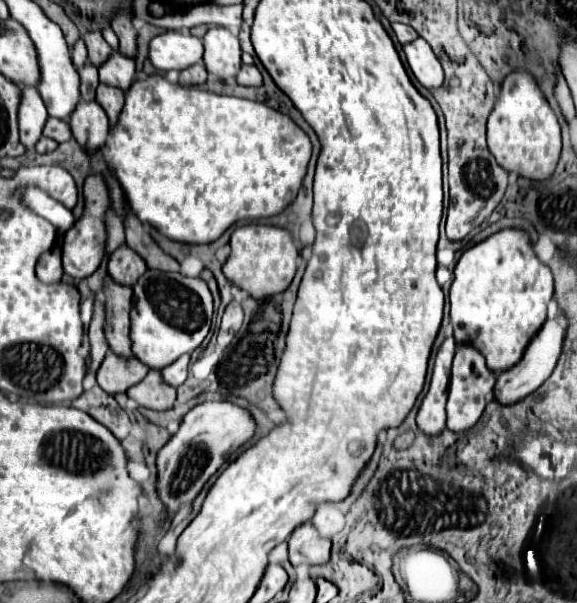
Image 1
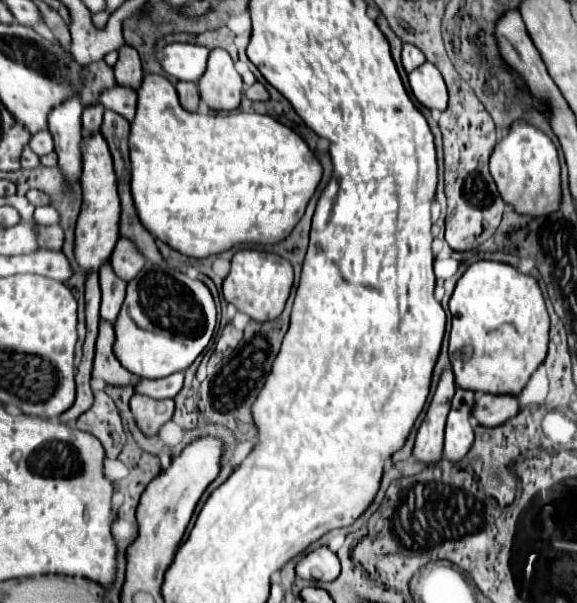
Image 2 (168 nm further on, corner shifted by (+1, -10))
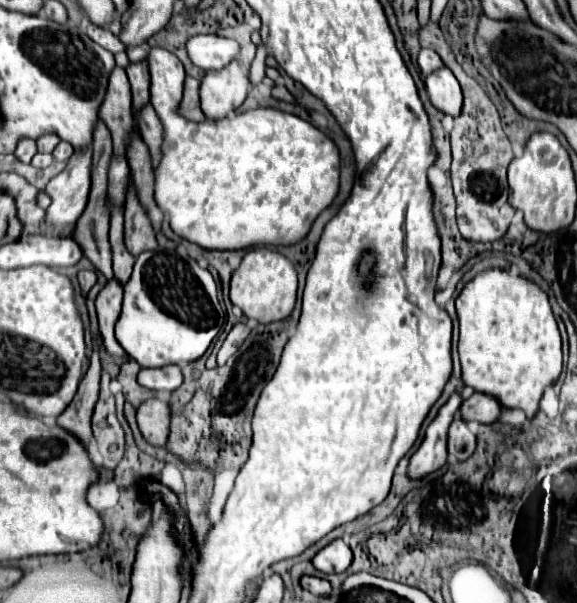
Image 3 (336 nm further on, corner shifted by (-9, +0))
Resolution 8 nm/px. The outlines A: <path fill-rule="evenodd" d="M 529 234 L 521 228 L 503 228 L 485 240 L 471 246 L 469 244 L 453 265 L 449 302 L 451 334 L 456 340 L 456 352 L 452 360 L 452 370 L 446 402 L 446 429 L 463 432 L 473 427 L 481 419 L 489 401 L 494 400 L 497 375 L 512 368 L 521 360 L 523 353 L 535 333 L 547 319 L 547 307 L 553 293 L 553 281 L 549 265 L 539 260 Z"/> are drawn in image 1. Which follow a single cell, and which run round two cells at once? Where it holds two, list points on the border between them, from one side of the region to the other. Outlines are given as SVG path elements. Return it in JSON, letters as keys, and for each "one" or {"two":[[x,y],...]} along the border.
{"A":{"two":[[456,345],[460,343],[470,343],[473,345],[482,354],[485,363],[497,373]]}}

